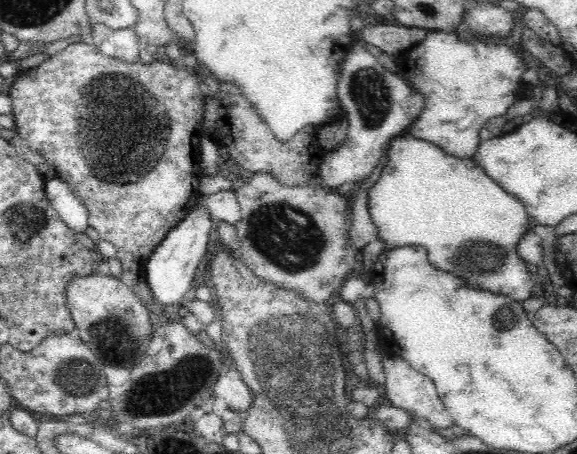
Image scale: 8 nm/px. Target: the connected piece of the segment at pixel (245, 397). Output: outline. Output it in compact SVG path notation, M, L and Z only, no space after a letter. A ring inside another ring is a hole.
M230 368L217 378L214 386L214 396L223 398L228 408L237 413L247 413L251 408L251 391L243 382L242 375L233 368Z

